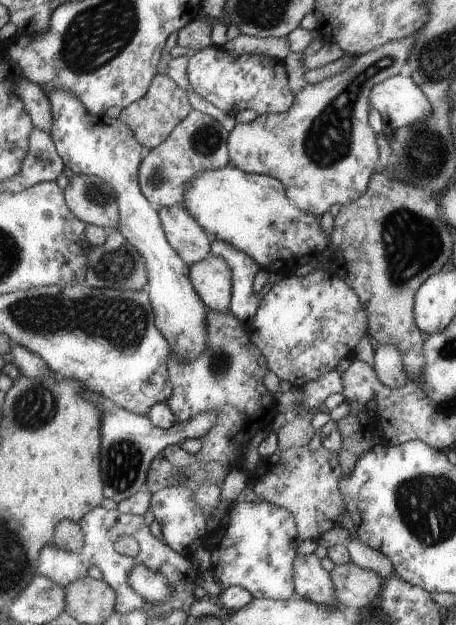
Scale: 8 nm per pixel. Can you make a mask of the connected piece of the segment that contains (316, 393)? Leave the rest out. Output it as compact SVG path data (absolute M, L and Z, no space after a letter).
M328 371L320 378L305 383L300 389L304 395L302 412L318 411L329 395L339 393L342 389L342 375L338 371Z

